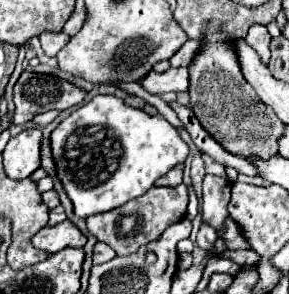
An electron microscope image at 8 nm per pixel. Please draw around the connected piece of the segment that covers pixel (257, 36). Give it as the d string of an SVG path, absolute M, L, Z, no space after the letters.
M253 24L245 36L245 42L249 42L249 46L261 56L261 60L267 64L269 62L269 42L271 42L271 36L267 32L265 26L259 26L259 24Z

